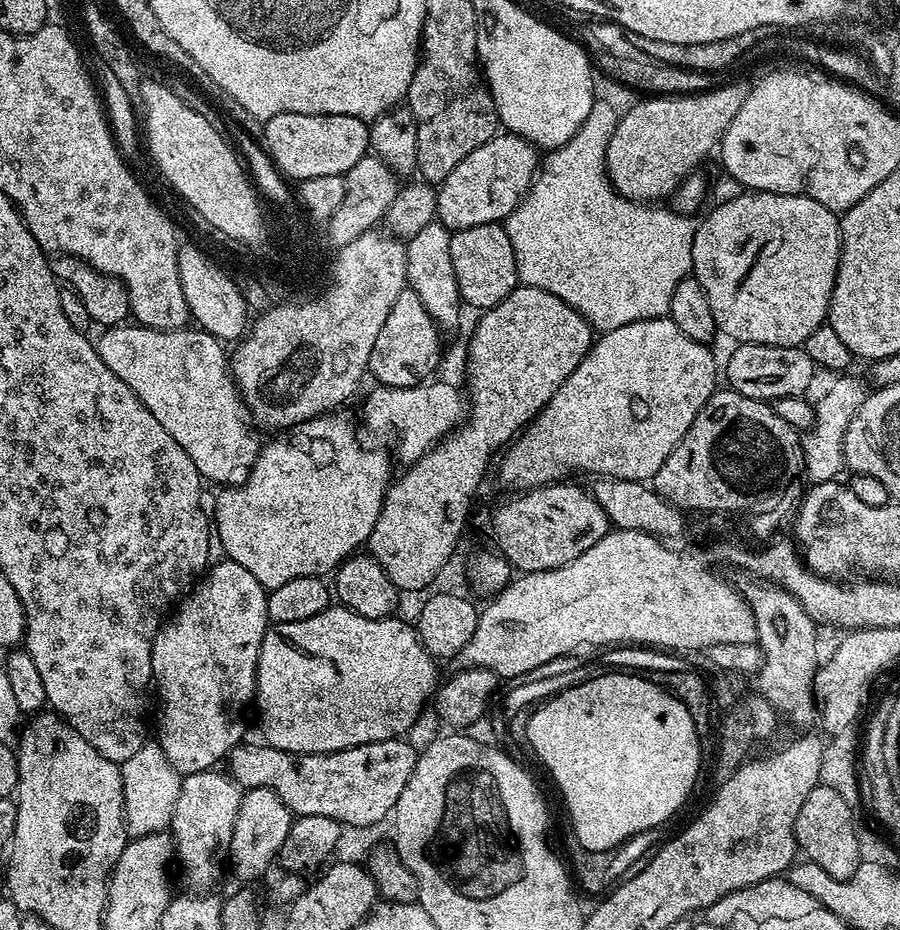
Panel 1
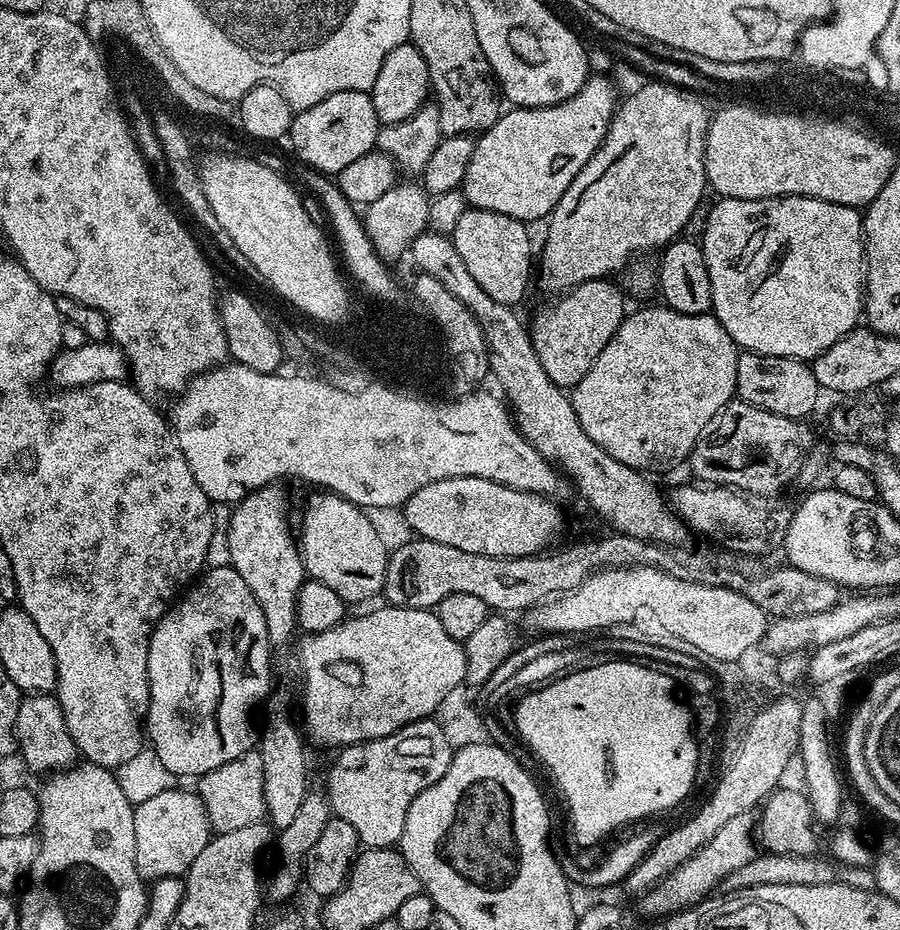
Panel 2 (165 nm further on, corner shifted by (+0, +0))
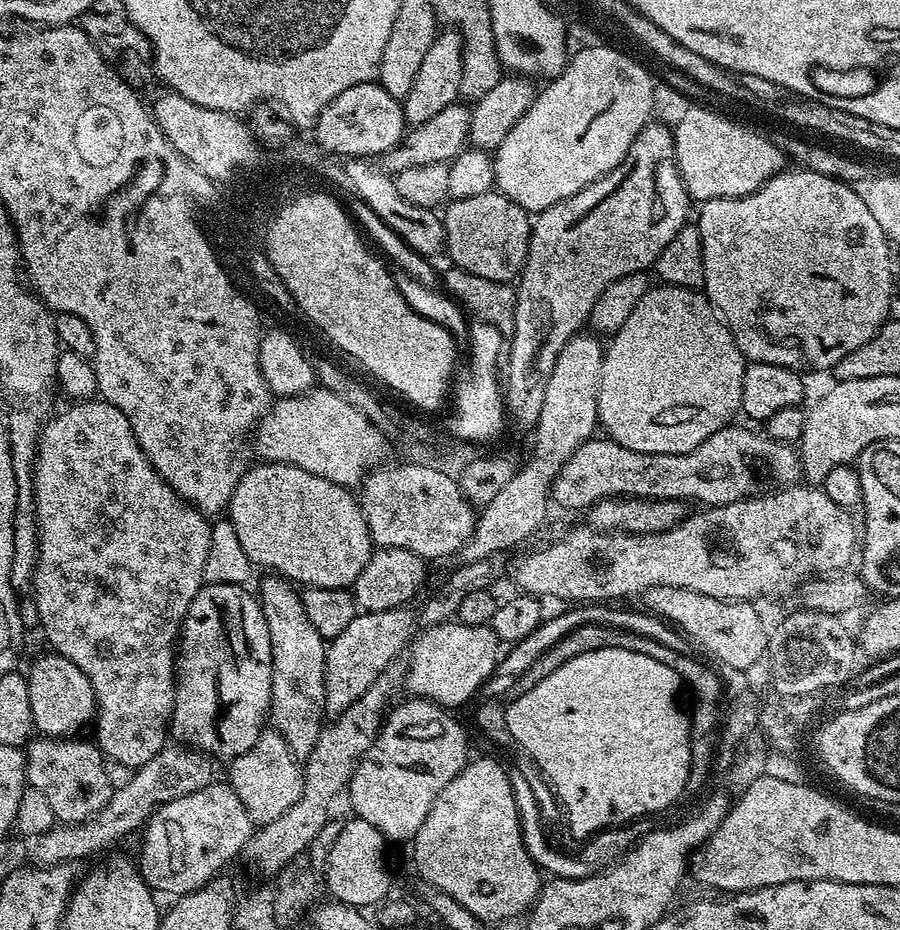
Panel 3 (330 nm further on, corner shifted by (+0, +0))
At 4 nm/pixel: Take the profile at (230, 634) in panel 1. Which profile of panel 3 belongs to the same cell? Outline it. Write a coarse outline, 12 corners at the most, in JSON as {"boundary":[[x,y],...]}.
{"boundary":[[239,584],[180,626],[170,732],[246,754],[272,706],[270,630]]}

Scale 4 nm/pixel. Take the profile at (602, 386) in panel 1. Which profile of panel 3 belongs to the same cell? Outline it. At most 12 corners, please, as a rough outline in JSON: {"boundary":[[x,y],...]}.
{"boundary":[[649,287],[604,348],[607,439],[686,454],[746,361],[703,291]]}

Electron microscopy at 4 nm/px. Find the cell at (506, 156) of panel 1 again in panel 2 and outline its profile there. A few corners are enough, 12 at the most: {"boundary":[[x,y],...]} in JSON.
{"boundary":[[604,74],[479,133],[469,205],[543,221],[618,107]]}

